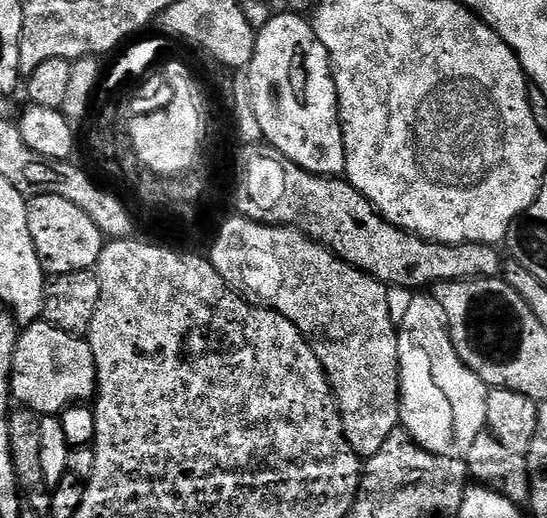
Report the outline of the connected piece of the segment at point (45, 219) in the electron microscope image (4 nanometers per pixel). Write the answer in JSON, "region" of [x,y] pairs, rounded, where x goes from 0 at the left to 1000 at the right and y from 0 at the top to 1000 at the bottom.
{"region":[[[60,376],[51,384],[51,432],[82,533],[101,535],[174,517],[194,456],[179,442],[179,434],[172,434],[172,427],[165,427],[165,417],[154,405],[135,396],[135,388],[97,376]]]}

